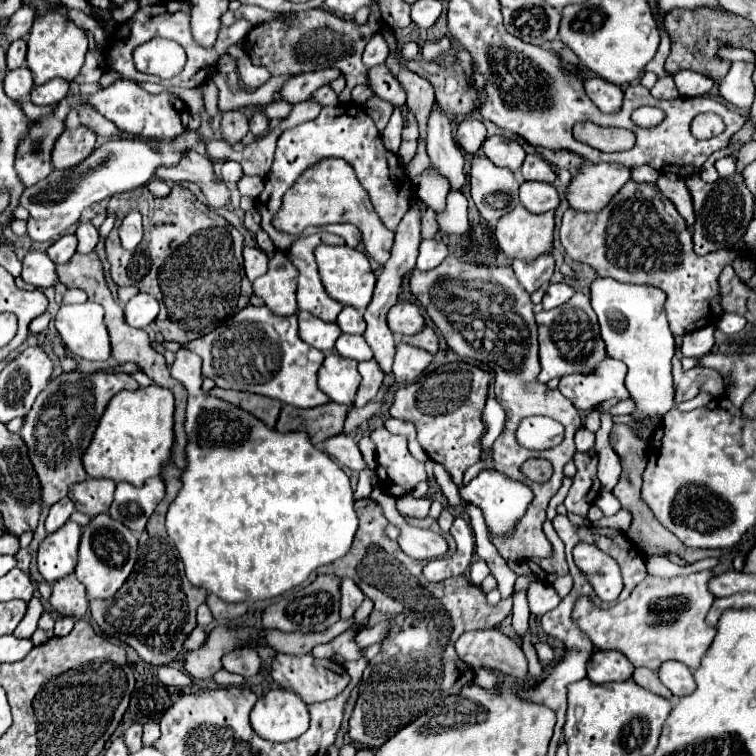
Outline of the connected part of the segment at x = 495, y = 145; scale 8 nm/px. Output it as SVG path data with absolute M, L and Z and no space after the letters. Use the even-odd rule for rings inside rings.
M490 136L484 140L482 144L482 152L484 156L494 162L496 166L500 168L508 168L512 172L520 170L522 162L524 162L524 148L522 144L518 144L516 140L512 138L506 138L506 136Z

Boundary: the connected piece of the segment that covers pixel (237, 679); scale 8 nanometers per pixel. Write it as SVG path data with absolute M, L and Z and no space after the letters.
M225 669L215 673L213 679L220 686L242 686L245 684L244 677L239 674L230 673Z

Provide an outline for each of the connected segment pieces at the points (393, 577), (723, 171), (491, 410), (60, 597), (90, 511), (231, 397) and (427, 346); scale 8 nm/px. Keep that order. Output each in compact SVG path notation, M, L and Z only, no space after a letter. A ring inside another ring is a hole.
M372 498L356 500L354 510L360 518L360 526L350 552L328 566L322 566L320 572L354 580L374 602L366 628L396 620L398 614L406 616L402 626L394 624L390 628L380 642L382 650L368 662L360 682L360 696L350 718L348 736L352 742L376 752L390 736L400 732L402 726L408 726L446 696L458 694L462 686L474 680L470 666L458 658L454 642L468 630L488 630L498 626L510 614L512 598L500 600L496 608L490 608L484 592L468 582L468 578L458 576L442 582L426 580L422 576L426 562L406 556L398 542L386 538L384 528L388 520Z
M727 156L719 159L716 161L715 167L721 178L728 178L736 171L736 158Z
M488 398L486 408L484 408L484 422L486 422L488 430L486 430L486 434L482 436L482 442L480 442L480 444L482 444L484 450L490 450L492 442L498 438L498 434L502 432L504 424L506 424L506 414L504 414L502 406L498 404L498 400Z
M74 574L54 582L52 596L50 596L50 606L62 616L82 618L86 614L86 610L88 610L86 590Z
M88 478L80 484L74 484L70 488L68 496L78 502L76 510L80 510L88 516L98 516L98 514L108 512L110 504L112 504L114 488L116 488L116 484L112 480Z
M212 388L210 390L212 396L226 400L228 404L234 404L236 408L242 408L246 412L250 412L254 418L266 422L266 426L274 428L278 414L282 410L282 402L274 400L274 398L266 398L260 394L252 394L252 392L238 392L238 390L224 390L224 388Z
M426 326L422 332L418 332L416 336L410 336L410 338L402 338L404 342L408 342L408 344L414 344L414 346L418 346L418 348L424 348L424 350L428 350L430 354L436 354L438 352L438 336L434 334L434 330L430 328L430 326Z

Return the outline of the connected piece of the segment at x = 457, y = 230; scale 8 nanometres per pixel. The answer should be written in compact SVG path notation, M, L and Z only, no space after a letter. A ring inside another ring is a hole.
M450 192L446 200L446 210L436 214L438 220L438 234L444 236L460 236L464 234L468 226L468 202L462 192Z

